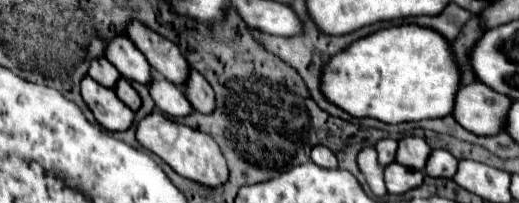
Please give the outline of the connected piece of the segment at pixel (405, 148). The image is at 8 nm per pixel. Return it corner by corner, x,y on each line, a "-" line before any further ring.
404,137
398,143
396,151
396,161
408,169
418,169
422,171
426,165
426,159
430,155
430,147
424,139
420,137

